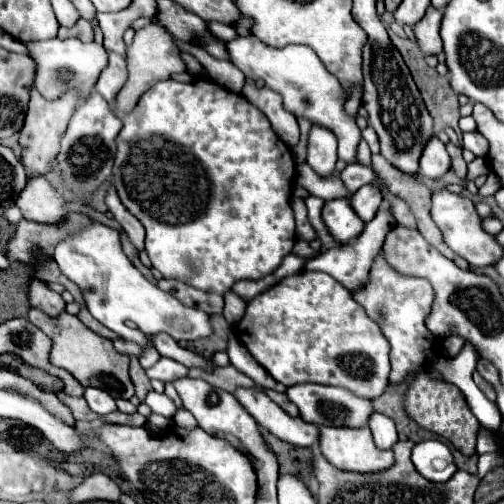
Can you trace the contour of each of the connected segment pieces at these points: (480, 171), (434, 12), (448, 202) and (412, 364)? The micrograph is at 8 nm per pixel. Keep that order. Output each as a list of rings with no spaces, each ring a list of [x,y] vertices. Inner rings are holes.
[[[476,157],[468,165],[468,177],[466,179],[476,179],[478,175],[488,175],[488,173],[490,173],[490,167],[488,167],[486,157]]]
[[[428,7],[426,15],[414,25],[416,43],[424,55],[438,55],[442,51],[442,39],[438,33],[440,21],[442,21],[442,11]]]
[[[448,189],[432,191],[432,203],[430,203],[430,217],[438,225],[438,229],[444,235],[446,245],[460,257],[464,257],[474,269],[482,269],[488,265],[496,265],[502,257],[502,245],[496,241],[494,235],[486,233],[482,227],[482,219],[476,213],[476,207],[470,199],[462,199],[456,193],[450,193]]]
[[[380,253],[376,263],[372,265],[368,285],[364,285],[360,291],[354,291],[352,295],[366,309],[368,317],[380,325],[384,337],[390,343],[390,363],[392,363],[390,383],[398,383],[404,377],[420,371],[424,367],[426,349],[434,349],[434,343],[436,349],[440,345],[440,341],[434,339],[424,325],[430,313],[430,305],[434,301],[434,291],[430,283],[426,279],[400,277],[400,273],[396,273],[386,265]]]

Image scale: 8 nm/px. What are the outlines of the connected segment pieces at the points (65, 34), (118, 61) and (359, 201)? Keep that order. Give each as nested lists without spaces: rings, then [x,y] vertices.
[[[80,19],[72,29],[60,27],[60,31],[58,31],[58,39],[68,39],[68,37],[78,37],[78,39],[80,39],[80,41],[84,41],[84,43],[94,41],[94,31],[92,31],[90,21]]]
[[[108,51],[108,67],[102,71],[98,83],[94,85],[94,89],[112,105],[114,97],[118,93],[118,89],[124,85],[126,81],[126,61],[122,55]]]
[[[366,185],[366,187],[358,189],[358,191],[350,197],[352,209],[356,211],[356,215],[358,215],[364,223],[368,223],[368,221],[376,215],[380,203],[382,203],[382,195],[380,195],[380,189],[378,189],[376,185]]]

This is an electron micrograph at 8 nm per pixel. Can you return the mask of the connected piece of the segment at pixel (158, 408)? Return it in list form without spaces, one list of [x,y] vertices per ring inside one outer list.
[[[150,391],[150,393],[146,395],[144,403],[146,403],[146,405],[148,405],[148,407],[154,411],[154,413],[164,415],[164,417],[168,417],[168,419],[172,419],[172,415],[174,415],[174,411],[176,411],[174,401],[172,401],[168,395],[164,395],[164,393]]]

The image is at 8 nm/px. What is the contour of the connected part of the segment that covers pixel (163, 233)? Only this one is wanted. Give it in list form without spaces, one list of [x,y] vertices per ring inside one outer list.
[[[168,79],[152,85],[122,123],[124,127],[116,137],[112,183],[122,205],[146,229],[146,253],[152,267],[166,279],[178,279],[220,295],[240,279],[262,279],[278,269],[296,239],[288,203],[296,161],[258,107],[210,79],[192,83]]]

